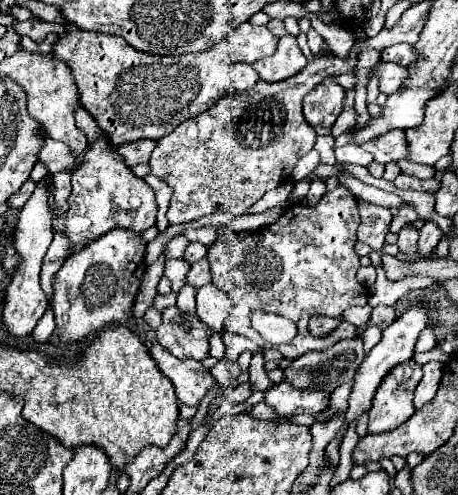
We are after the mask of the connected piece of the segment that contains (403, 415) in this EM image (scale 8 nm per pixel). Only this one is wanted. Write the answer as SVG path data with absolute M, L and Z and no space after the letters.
M406 361L390 371L384 377L380 389L374 395L370 421L368 421L368 435L384 433L400 427L408 417L414 415L414 389L422 379L422 365L414 361Z

